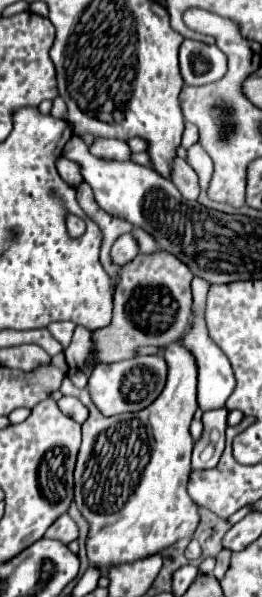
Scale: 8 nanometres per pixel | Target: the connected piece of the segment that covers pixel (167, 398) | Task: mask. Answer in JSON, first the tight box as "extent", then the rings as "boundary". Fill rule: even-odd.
{"extent":[60,340,200,572],"boundary":[[[176,340],[164,350],[164,360],[168,364],[168,380],[162,394],[144,410],[134,414],[116,414],[104,416],[94,406],[90,392],[76,388],[66,376],[60,392],[64,396],[80,398],[82,404],[90,410],[90,418],[82,424],[82,446],[78,454],[78,466],[74,472],[74,502],[82,516],[90,524],[86,554],[90,566],[106,572],[112,566],[132,564],[148,556],[160,554],[182,538],[192,538],[200,522],[200,506],[188,496],[186,482],[192,472],[190,458],[194,440],[190,436],[190,422],[198,408],[196,404],[196,386],[198,386],[198,364],[196,358],[186,346]]]}

